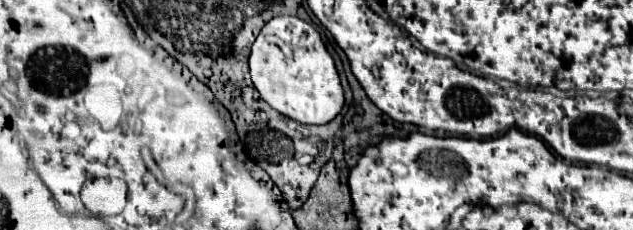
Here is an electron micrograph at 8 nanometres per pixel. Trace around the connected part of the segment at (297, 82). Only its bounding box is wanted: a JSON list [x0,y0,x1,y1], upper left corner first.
[249,17,343,125]

